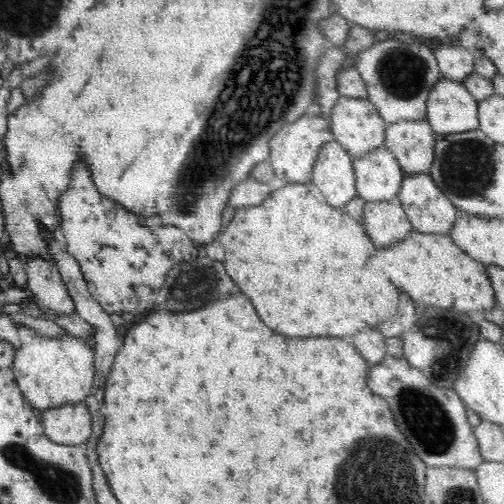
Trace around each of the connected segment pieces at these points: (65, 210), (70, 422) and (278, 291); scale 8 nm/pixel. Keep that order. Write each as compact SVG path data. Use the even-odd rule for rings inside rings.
M78 159L74 164L72 180L59 197L60 217L57 233L65 241L68 253L78 261L90 294L109 314L120 315L128 312L134 315L153 310L158 290L164 286L167 273L172 266L198 257L198 247L193 246L182 229L168 226L162 231L153 231L141 222L142 215L135 216L123 206L109 200L106 195L102 195L94 185L87 162L83 162L82 159Z
M85 402L66 403L41 414L45 435L56 444L75 445L90 438L92 418Z
M312 182L305 184L288 183L281 189L270 192L269 197L258 206L251 205L250 208L236 210L232 222L226 226L226 230L221 230L219 236L218 240L220 240L224 249L224 266L226 266L228 274L232 276L232 280L236 284L240 284L242 292L252 300L252 304L256 306L256 312L260 314L264 324L268 324L268 328L272 328L276 332L282 332L286 336L338 336L348 338L348 334L353 335L352 332L358 332L360 328L369 329L368 326L376 326L378 322L384 322L392 314L392 308L388 308L388 298L398 298L398 290L396 290L394 284L390 284L390 280L384 280L384 276L368 272L370 270L368 266L378 266L378 264L376 264L376 246L370 242L363 223L352 218L344 208L333 208L328 205L322 193Z

